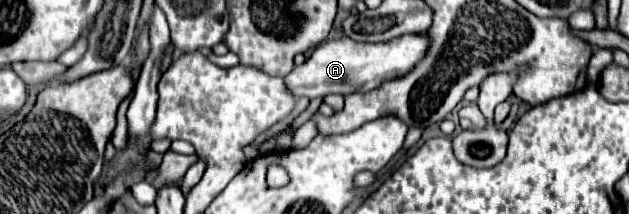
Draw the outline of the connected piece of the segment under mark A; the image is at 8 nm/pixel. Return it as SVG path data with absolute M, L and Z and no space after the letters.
M406 34L400 38L394 38L390 42L356 42L350 38L332 40L326 44L320 44L312 56L302 64L296 66L286 76L286 88L296 98L318 98L328 94L352 94L352 92L370 92L372 88L378 88L386 80L394 80L398 76L404 76L410 72L426 54L428 50L428 38L424 34Z

